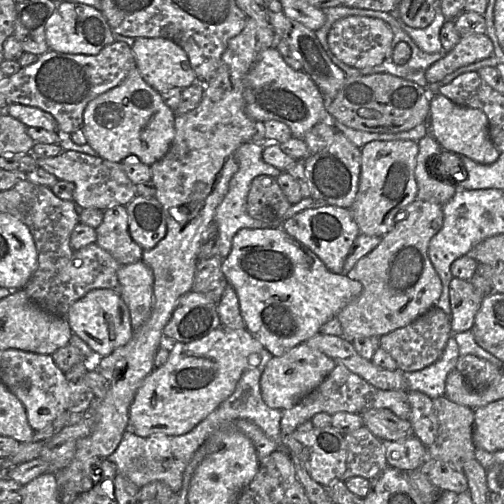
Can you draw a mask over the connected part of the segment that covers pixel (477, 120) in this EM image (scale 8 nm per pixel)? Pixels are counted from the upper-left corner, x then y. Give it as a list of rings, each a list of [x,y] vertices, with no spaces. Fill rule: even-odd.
[[[436,94],[430,100],[430,117],[427,113],[427,119],[429,119],[431,135],[441,146],[442,151],[464,155],[481,164],[492,164],[499,158],[500,152],[490,137],[488,117],[482,110],[455,104],[445,96]]]

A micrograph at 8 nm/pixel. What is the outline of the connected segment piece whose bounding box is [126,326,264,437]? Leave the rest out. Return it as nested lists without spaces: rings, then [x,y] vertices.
[[[222,326],[199,340],[176,342],[167,362],[155,368],[139,387],[126,430],[140,437],[190,432],[234,392],[249,367],[250,355],[260,354],[262,349],[262,344],[246,328],[231,330]]]

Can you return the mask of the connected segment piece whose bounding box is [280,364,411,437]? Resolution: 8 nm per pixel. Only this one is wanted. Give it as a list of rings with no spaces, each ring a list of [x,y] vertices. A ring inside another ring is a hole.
[[[336,364],[331,373],[315,390],[302,398],[293,407],[282,411],[280,421],[282,437],[291,434],[300,424],[310,420],[315,414],[320,412],[330,415],[337,412],[362,414],[370,409],[388,409],[398,417],[409,420],[411,409],[408,393],[408,390],[379,389],[351,372],[343,364]]]

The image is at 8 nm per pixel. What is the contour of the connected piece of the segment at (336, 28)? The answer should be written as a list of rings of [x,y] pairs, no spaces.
[[[347,16],[335,21],[327,35],[329,50],[344,64],[362,69],[380,65],[389,50],[393,33],[389,25],[379,18]]]

